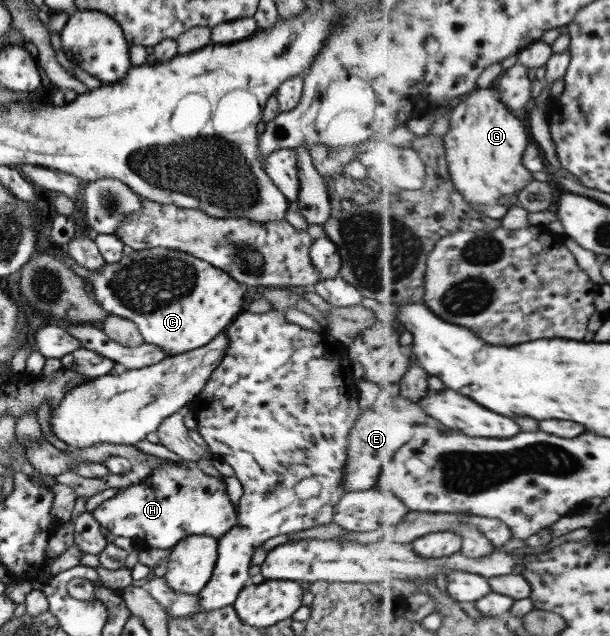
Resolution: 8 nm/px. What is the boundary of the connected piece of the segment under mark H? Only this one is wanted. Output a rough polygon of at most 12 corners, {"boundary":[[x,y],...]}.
{"boundary":[[162,461],[91,514],[137,548],[237,521],[223,481]]}

